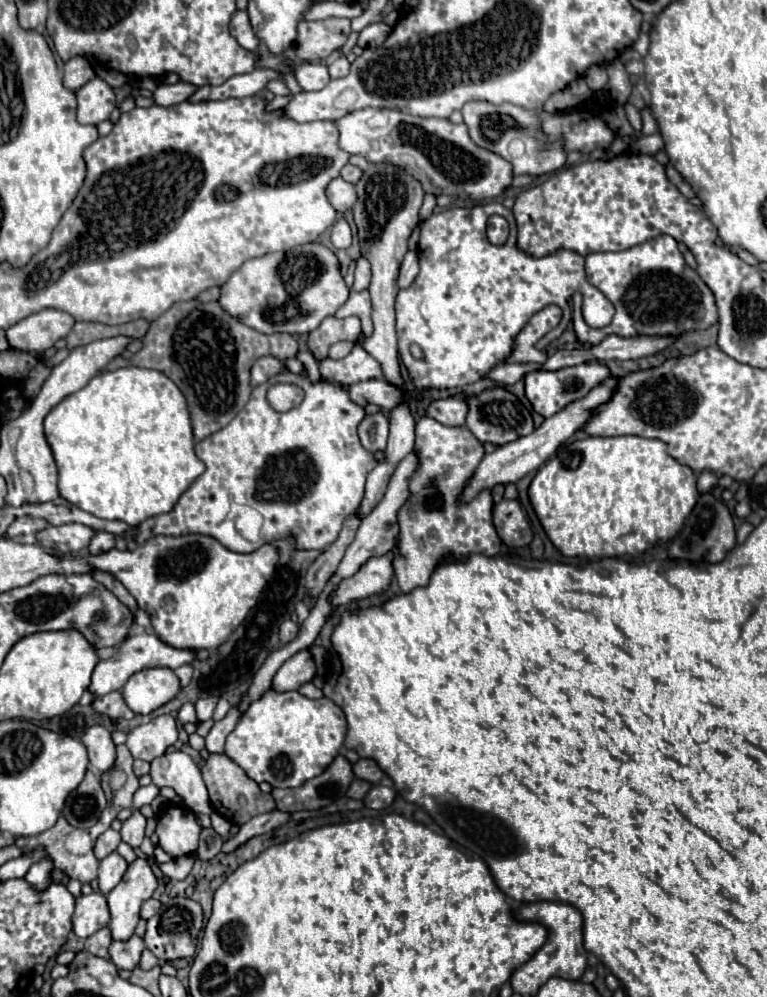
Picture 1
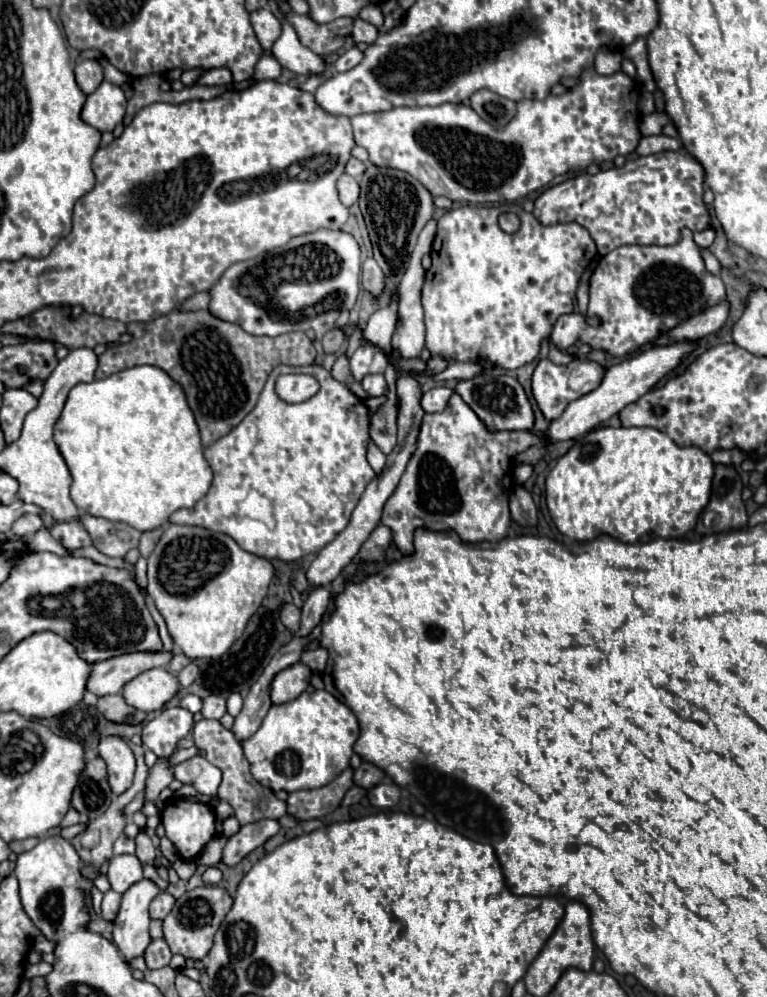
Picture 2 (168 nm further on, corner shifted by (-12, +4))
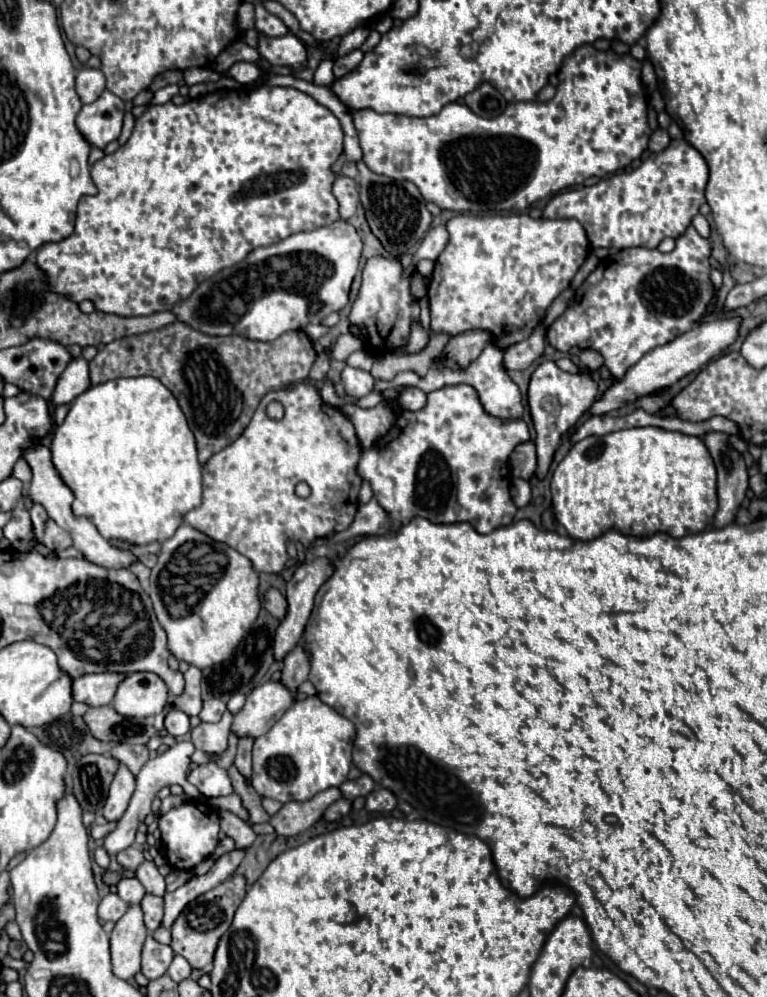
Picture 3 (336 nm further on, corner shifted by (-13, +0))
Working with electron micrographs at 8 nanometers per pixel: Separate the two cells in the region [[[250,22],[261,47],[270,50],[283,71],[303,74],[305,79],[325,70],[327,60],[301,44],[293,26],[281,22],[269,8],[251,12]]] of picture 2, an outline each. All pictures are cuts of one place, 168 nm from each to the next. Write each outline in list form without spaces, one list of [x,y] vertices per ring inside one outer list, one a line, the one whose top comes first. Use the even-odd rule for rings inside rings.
[[[259,9],[250,13],[250,22],[264,50],[269,51],[282,32],[282,22],[271,10]]]
[[[287,21],[282,22],[282,32],[271,46],[270,52],[283,71],[303,74],[303,79],[323,72],[328,64],[324,57],[301,44],[295,29]]]

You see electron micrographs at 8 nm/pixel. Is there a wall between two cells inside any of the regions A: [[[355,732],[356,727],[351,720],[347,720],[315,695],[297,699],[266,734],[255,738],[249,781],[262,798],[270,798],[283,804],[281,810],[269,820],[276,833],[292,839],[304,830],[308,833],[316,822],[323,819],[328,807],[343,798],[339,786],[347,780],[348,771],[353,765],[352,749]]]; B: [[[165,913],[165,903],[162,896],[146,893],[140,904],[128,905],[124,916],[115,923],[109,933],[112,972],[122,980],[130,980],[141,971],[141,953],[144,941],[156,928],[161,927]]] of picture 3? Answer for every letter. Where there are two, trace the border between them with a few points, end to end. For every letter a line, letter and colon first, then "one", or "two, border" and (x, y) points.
A: two, border (338, 787), (328, 787), (308, 799), (291, 800), (283, 805)
B: two, border (140, 904), (143, 922), (149, 933)

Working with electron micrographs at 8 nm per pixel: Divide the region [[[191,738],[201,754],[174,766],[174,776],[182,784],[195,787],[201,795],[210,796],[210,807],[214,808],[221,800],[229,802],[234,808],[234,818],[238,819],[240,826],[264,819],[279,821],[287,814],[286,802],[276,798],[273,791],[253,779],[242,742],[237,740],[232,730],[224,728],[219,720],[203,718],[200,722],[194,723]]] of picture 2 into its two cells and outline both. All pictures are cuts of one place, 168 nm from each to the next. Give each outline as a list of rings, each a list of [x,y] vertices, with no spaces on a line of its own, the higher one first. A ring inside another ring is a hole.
[[[203,718],[200,722],[194,723],[191,738],[204,758],[221,769],[222,782],[217,789],[216,799],[229,802],[229,805],[234,808],[234,818],[238,819],[240,826],[257,823],[264,819],[279,821],[287,814],[286,802],[276,798],[273,791],[261,786],[253,779],[249,762],[243,752],[242,742],[237,740],[232,730],[224,728],[219,720]]]
[[[199,754],[186,762],[181,762],[173,767],[174,776],[182,784],[190,784],[201,795],[210,796],[210,807],[217,805],[217,789],[222,782],[222,772],[209,762],[204,755]]]

